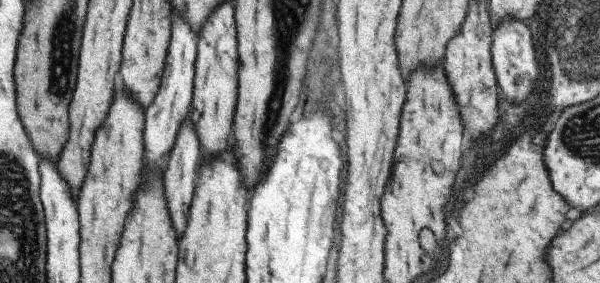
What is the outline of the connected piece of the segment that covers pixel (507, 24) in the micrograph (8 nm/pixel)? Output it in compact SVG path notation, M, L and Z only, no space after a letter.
M501 20L491 30L491 66L495 75L500 99L508 103L522 103L530 97L536 77L538 77L538 63L534 57L534 47L530 30L524 22L519 20Z

